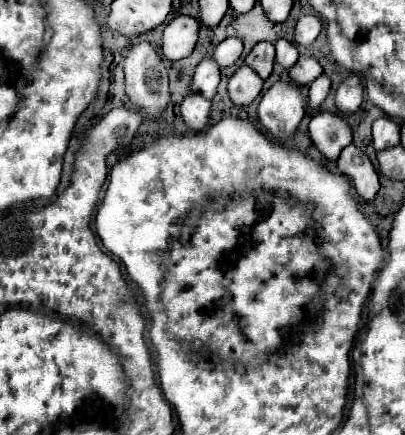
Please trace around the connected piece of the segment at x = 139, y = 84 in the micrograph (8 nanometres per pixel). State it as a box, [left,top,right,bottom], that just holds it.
[124,38,170,116]

